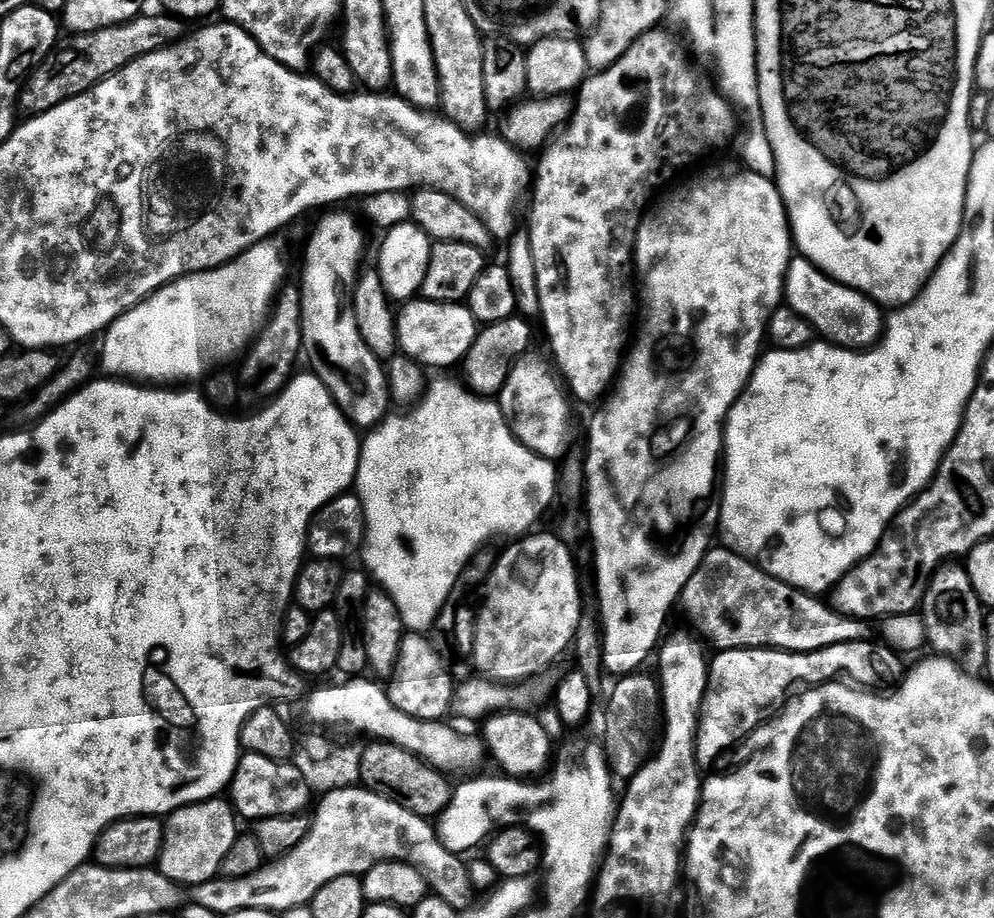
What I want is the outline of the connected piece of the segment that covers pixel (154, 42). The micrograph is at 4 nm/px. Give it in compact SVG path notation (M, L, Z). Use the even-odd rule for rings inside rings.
M141 14L127 24L115 24L113 28L103 28L97 32L86 32L75 37L80 48L68 48L55 57L56 65L47 71L40 70L31 77L22 96L22 104L29 108L29 113L39 114L58 106L64 100L88 92L95 84L100 84L107 76L121 72L127 64L141 60L152 52L171 48L185 39L183 19L171 14L148 16ZM49 71L49 72L48 72ZM48 72L48 73L47 73Z

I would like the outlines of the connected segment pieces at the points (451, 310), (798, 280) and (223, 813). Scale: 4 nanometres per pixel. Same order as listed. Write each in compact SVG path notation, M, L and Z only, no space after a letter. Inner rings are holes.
M423 298L407 301L396 318L396 339L403 355L415 360L425 369L452 368L463 361L464 355L474 346L478 335L478 322L463 303L439 304Z
M793 257L788 264L784 283L785 303L801 320L808 323L825 341L852 351L863 351L879 341L883 333L884 320L878 311L879 305L867 296L829 279L801 257Z
M224 798L180 808L167 817L158 871L181 886L207 884L221 875L238 839L236 809Z

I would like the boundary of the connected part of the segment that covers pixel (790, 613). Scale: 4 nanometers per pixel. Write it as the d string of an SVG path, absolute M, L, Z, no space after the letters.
M723 546L713 547L704 556L700 568L682 585L688 612L696 624L704 627L703 639L717 649L770 648L784 652L814 652L835 644L867 641L865 621L845 616L828 608L823 599L791 588L768 576L749 560L734 558Z

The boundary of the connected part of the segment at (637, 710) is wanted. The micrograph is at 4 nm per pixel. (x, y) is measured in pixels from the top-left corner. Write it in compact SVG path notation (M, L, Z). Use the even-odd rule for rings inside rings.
M646 672L629 673L617 684L608 706L609 725L602 747L613 777L617 781L629 782L644 764L644 752L650 744L647 726L651 724L654 712L656 710L657 713L662 701L657 679L653 675L646 675Z

